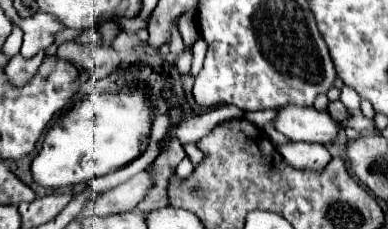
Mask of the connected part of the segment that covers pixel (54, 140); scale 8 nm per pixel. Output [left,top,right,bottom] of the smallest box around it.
[32,93,152,187]

